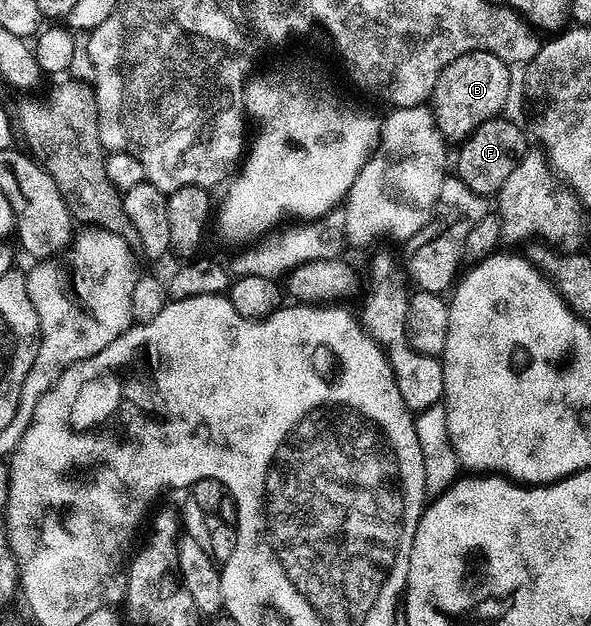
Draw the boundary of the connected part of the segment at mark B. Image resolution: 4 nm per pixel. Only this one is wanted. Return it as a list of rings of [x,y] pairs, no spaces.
[[[469,52],[452,62],[448,62],[448,66],[444,66],[444,70],[439,72],[434,91],[428,97],[434,122],[442,135],[442,139],[447,142],[453,142],[453,140],[461,142],[466,137],[471,136],[481,124],[495,119],[501,113],[498,111],[505,106],[506,99],[510,96],[510,72],[512,72],[511,65],[496,58],[496,54],[488,54],[487,52]]]

